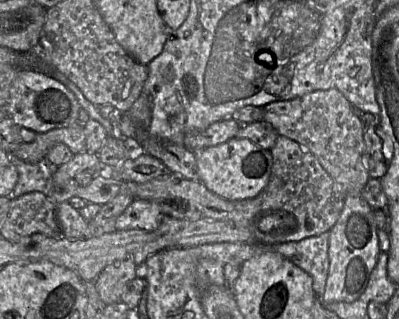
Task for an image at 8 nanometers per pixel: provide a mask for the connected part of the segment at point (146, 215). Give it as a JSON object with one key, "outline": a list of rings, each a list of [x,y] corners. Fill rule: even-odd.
{"outline":[[[134,199],[117,218],[116,229],[119,231],[131,229],[153,231],[158,228],[164,216],[157,204]]]}

